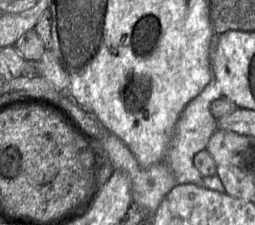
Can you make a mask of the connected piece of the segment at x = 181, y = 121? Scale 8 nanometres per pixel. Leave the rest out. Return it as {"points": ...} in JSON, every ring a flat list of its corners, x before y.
{"points":[[213,31,209,47,210,82,182,111,174,127,162,162,172,171,178,184,194,184,197,186,204,186,209,190,224,193,225,188,217,174,202,177,199,170,194,165,194,156,199,151,206,149,210,137,217,129,217,119,210,112,210,105,214,100,222,97,214,72,214,58,218,40,219,35]]}

